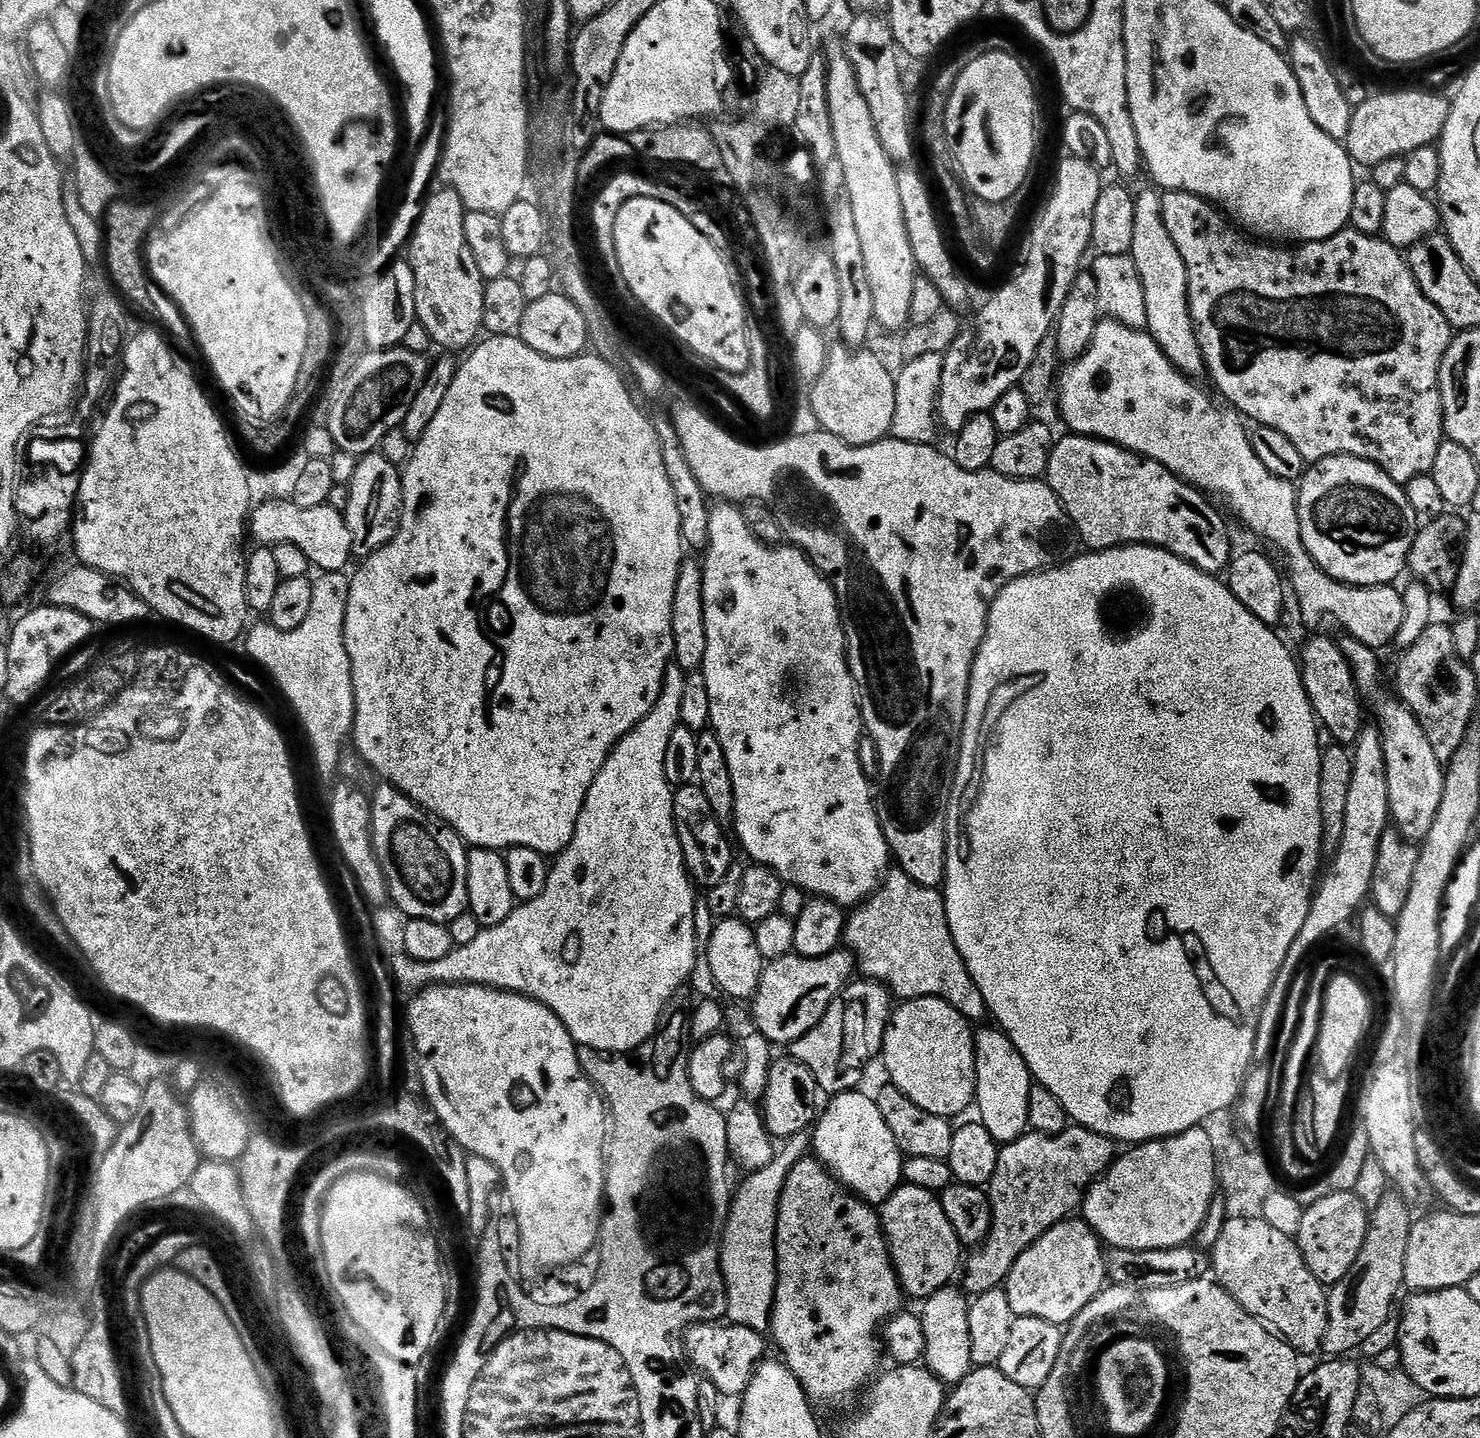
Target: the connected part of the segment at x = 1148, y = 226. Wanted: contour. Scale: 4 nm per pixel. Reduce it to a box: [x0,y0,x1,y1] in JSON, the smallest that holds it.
[1130,186,1205,378]

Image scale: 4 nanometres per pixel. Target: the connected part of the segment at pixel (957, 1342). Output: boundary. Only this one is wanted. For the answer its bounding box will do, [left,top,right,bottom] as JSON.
[918,1287,972,1386]

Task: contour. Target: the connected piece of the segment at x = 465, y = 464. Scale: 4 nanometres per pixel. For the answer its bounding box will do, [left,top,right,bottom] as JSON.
[344,335,686,858]

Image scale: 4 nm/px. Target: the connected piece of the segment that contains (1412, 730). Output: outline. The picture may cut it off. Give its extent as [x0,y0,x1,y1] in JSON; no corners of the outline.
[1338,634,1445,841]

